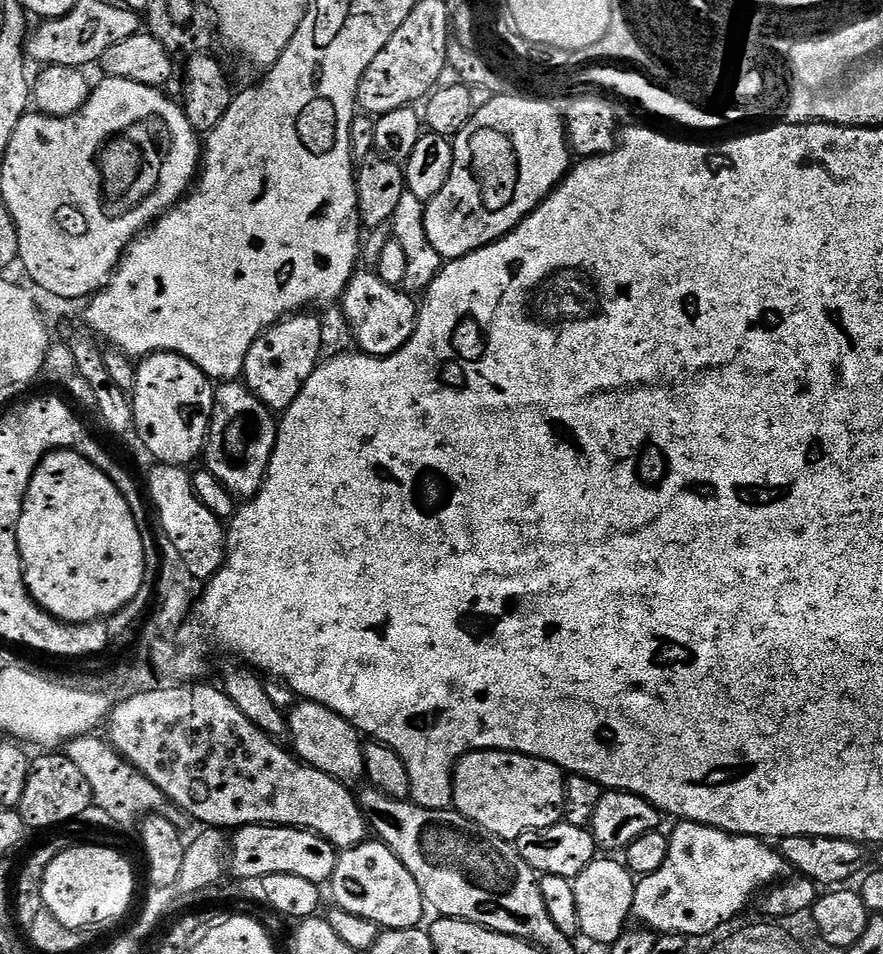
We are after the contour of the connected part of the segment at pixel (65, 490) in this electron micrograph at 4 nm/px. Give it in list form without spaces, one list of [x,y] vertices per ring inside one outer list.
[[[67,450],[51,452],[49,456],[42,458],[38,470],[34,470],[34,478],[30,478],[30,486],[26,490],[26,498],[22,506],[22,518],[18,518],[18,550],[22,554],[25,585],[29,594],[38,607],[43,608],[54,619],[61,620],[66,624],[86,624],[115,615],[116,612],[123,610],[142,589],[144,576],[142,536],[142,524],[136,520],[135,514],[131,512],[126,498],[119,492],[118,486],[98,466],[94,466],[77,452]]]

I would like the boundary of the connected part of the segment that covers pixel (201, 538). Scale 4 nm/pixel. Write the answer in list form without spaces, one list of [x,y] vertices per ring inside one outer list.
[[[156,464],[147,473],[147,499],[156,507],[158,527],[166,530],[170,542],[174,542],[174,550],[182,558],[184,568],[193,581],[207,582],[224,564],[224,549],[226,547],[226,528],[198,498],[192,485],[192,478],[187,467],[179,468],[173,464]]]

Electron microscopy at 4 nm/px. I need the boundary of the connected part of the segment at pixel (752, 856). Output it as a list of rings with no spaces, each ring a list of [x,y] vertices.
[[[682,820],[668,836],[668,857],[658,870],[636,880],[632,916],[637,925],[651,928],[657,934],[680,936],[711,936],[718,933],[723,924],[728,924],[758,894],[777,883],[785,875],[783,856],[767,839],[758,836],[739,836],[723,832],[708,824],[695,824],[693,820]]]

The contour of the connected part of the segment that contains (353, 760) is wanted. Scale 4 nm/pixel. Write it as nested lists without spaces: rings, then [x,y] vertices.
[[[309,700],[297,703],[286,716],[288,723],[288,736],[292,740],[291,747],[295,755],[312,768],[317,768],[333,776],[346,785],[355,785],[355,780],[363,781],[364,774],[364,744],[356,727],[349,720],[334,714],[321,704]]]

